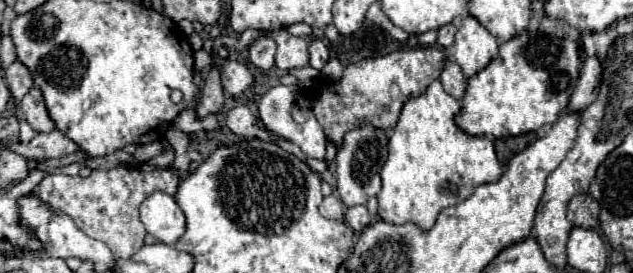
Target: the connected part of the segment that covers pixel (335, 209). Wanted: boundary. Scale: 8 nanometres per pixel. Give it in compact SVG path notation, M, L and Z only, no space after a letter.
M330 194L330 196L326 196L326 198L322 200L320 212L322 212L322 216L326 216L326 218L342 220L342 218L344 218L344 204L342 204L342 200L340 200L336 194Z

